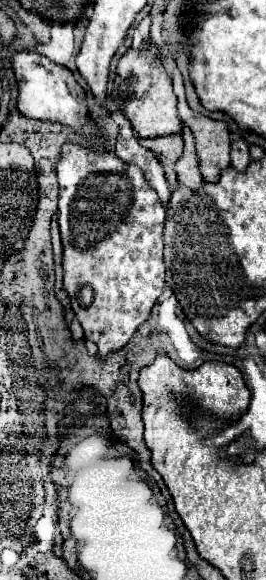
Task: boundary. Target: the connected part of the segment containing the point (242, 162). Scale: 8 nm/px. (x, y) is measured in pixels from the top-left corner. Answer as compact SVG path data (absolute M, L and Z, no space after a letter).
M234 140L232 142L232 150L230 150L230 158L232 158L232 166L240 172L246 170L248 162L250 162L250 154L248 154L248 144L244 140Z

